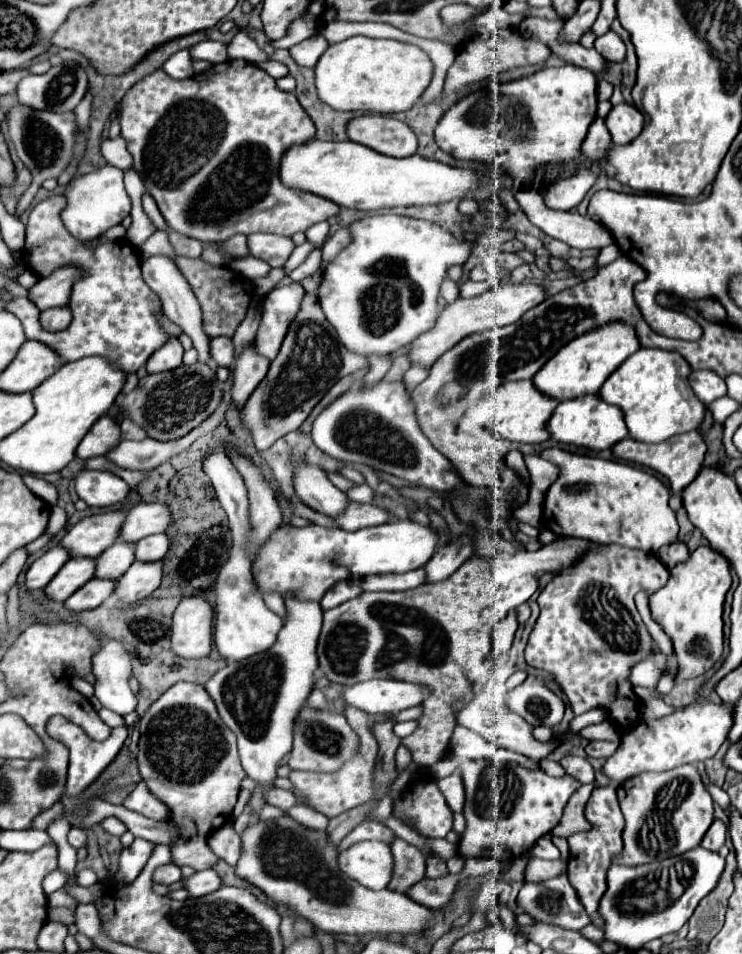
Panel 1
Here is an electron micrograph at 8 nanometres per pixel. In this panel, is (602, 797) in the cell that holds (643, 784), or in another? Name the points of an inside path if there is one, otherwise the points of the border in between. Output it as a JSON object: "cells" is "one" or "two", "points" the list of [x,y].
{"cells":"two","points":[[616,789],[618,803],[624,816],[624,830],[622,833],[623,853],[617,858],[616,862]]}

